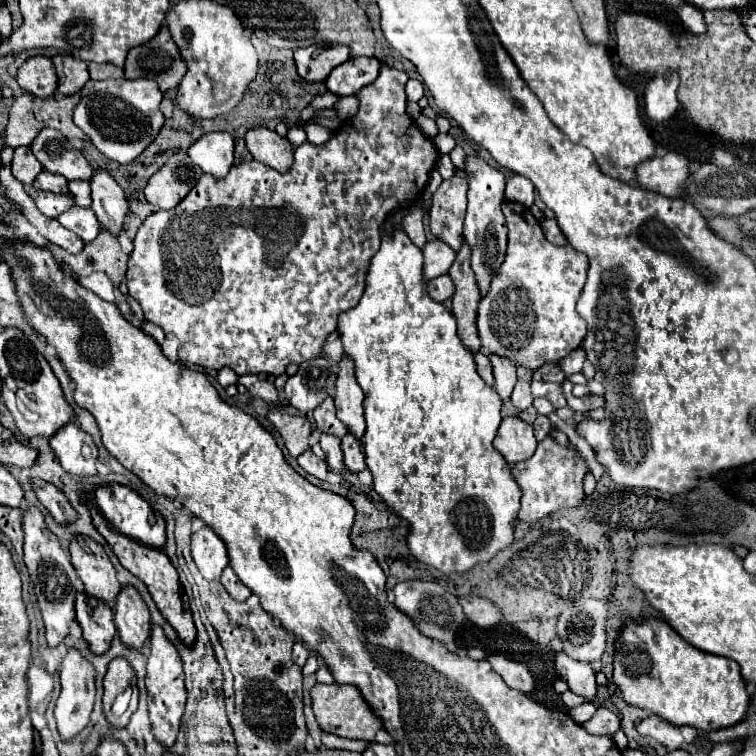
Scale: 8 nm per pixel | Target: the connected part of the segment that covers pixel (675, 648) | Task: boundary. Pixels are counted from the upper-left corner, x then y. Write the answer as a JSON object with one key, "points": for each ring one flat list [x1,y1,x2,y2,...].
{"points":[[656,618,642,624,628,622,622,630,616,640,614,682,628,704,650,710,674,726,692,726,702,732,734,726,750,708,750,694,744,680,740,682,740,666,734,660,690,646]]}

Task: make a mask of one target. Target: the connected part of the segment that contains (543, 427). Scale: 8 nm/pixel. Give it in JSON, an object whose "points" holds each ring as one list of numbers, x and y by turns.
{"points":[[538,415,533,423,534,433,537,441,542,441,550,432,551,423,547,416]]}

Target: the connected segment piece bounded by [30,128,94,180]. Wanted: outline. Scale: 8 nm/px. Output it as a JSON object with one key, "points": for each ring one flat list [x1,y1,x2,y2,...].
{"points":[[44,128,44,132,32,142,30,150,44,170,60,174,66,180,90,180,94,174,94,168,84,154,78,150,76,156,76,148,52,128]]}

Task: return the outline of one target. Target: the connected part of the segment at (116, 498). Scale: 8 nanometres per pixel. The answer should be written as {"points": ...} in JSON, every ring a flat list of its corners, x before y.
{"points":[[116,482,106,484,106,486,98,486,96,488,96,504,116,532,130,536,130,538,134,538,146,546,154,546,154,548,162,548,166,544,162,514,152,510,150,504,144,498,140,498,134,490,130,490,128,486,122,486]]}

